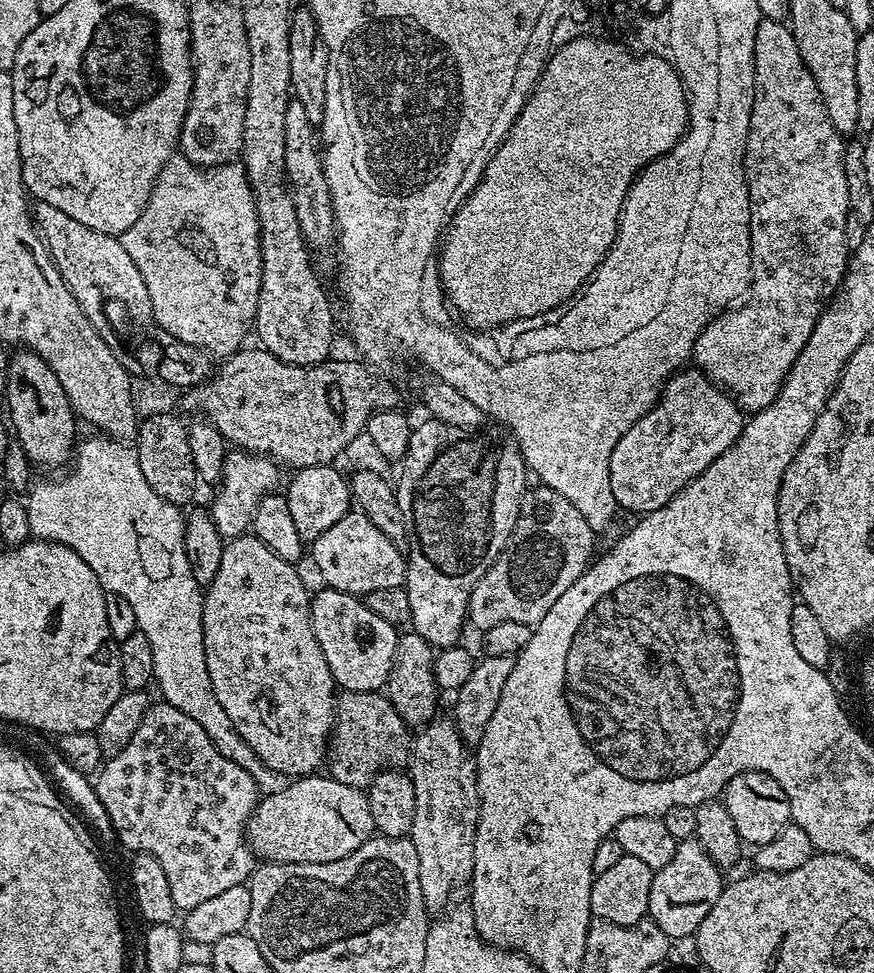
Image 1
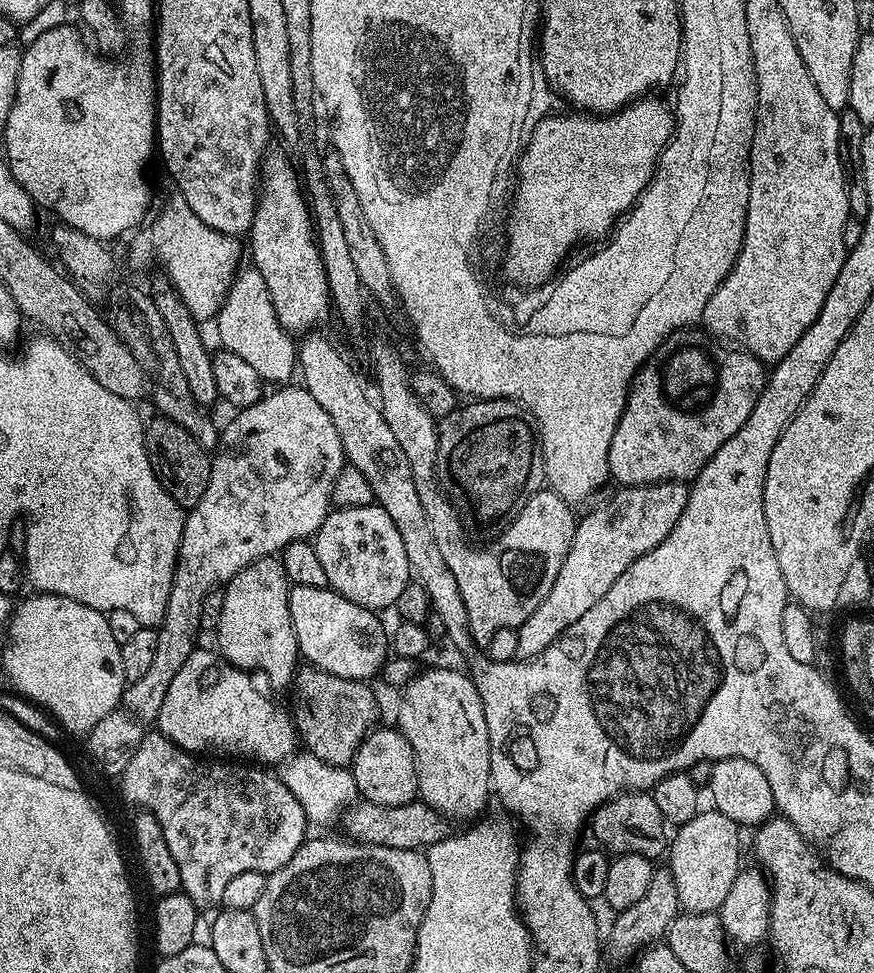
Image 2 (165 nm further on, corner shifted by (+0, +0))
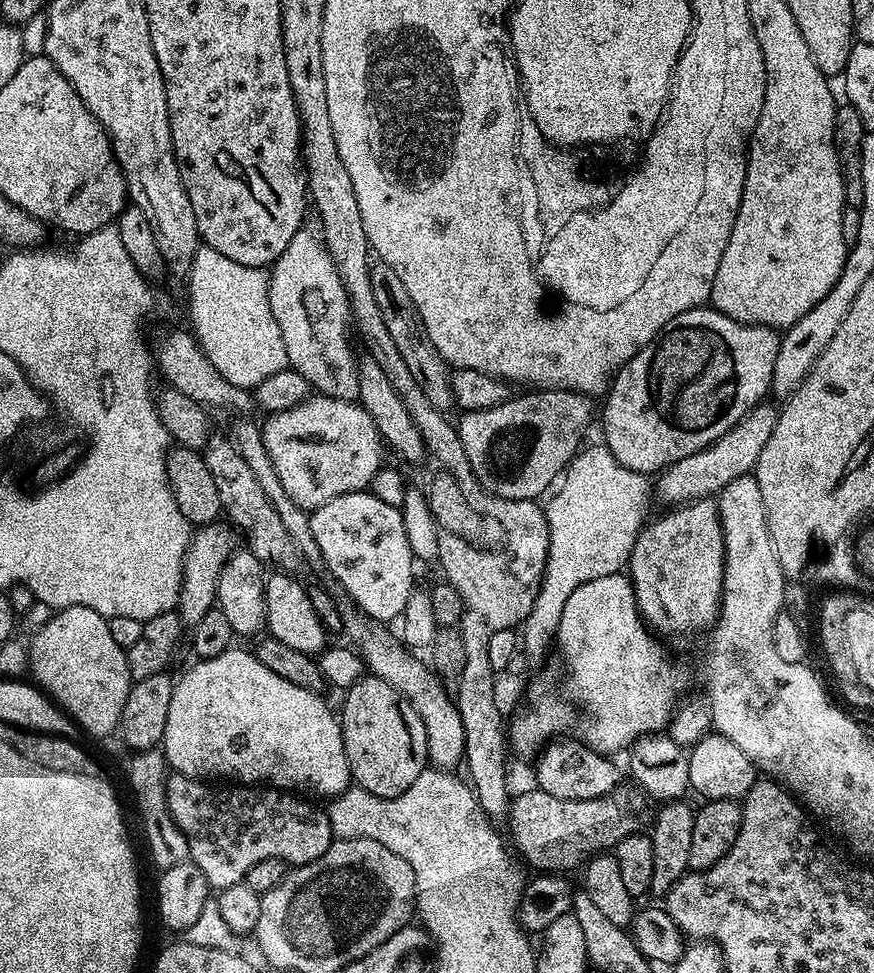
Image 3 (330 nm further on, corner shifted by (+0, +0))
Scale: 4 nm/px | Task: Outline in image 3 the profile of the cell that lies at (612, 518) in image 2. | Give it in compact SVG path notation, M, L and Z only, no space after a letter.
M761 402L751 408L747 414L722 438L718 438L708 448L698 450L698 454L690 454L690 458L682 458L659 473L655 481L654 492L664 506L691 504L693 500L706 500L715 497L734 478L749 475L758 462L758 454L762 454L766 442L770 442L770 434L774 434L774 426L778 415L777 405Z

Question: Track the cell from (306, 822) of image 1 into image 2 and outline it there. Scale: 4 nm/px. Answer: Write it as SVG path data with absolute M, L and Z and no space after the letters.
M357 802L344 813L343 824L343 835L347 839L361 844L390 846L394 850L410 850L411 848L427 850L430 845L448 839L454 832L453 821L423 802L413 802L393 808L383 808L367 802Z

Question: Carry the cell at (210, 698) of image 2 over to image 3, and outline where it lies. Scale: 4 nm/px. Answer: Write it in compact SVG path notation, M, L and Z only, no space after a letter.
M239 646L195 663L181 680L175 681L170 698L162 751L173 773L197 778L221 776L244 786L271 786L312 798L341 796L353 783L337 713L319 696L319 691L278 678L274 670L266 670L258 662L255 654L243 652Z

